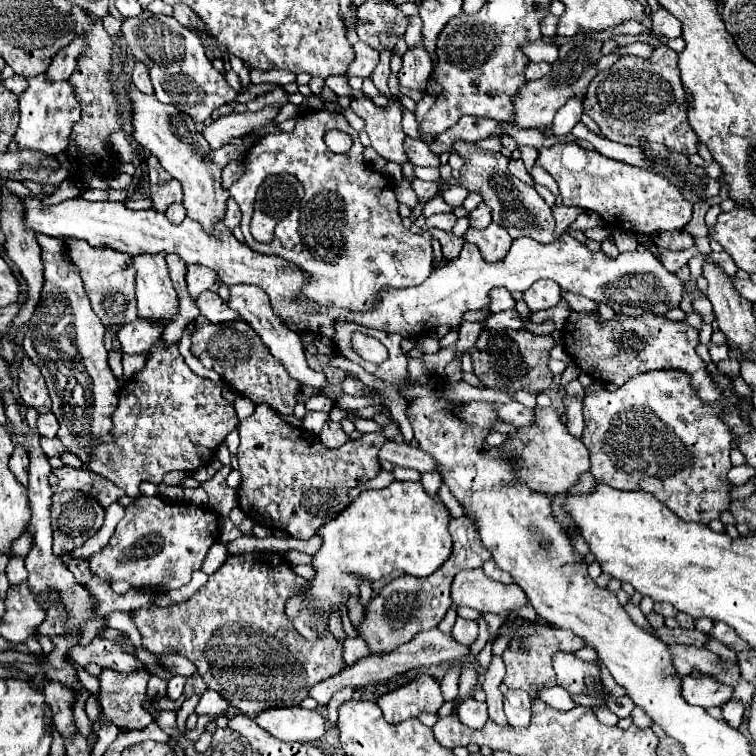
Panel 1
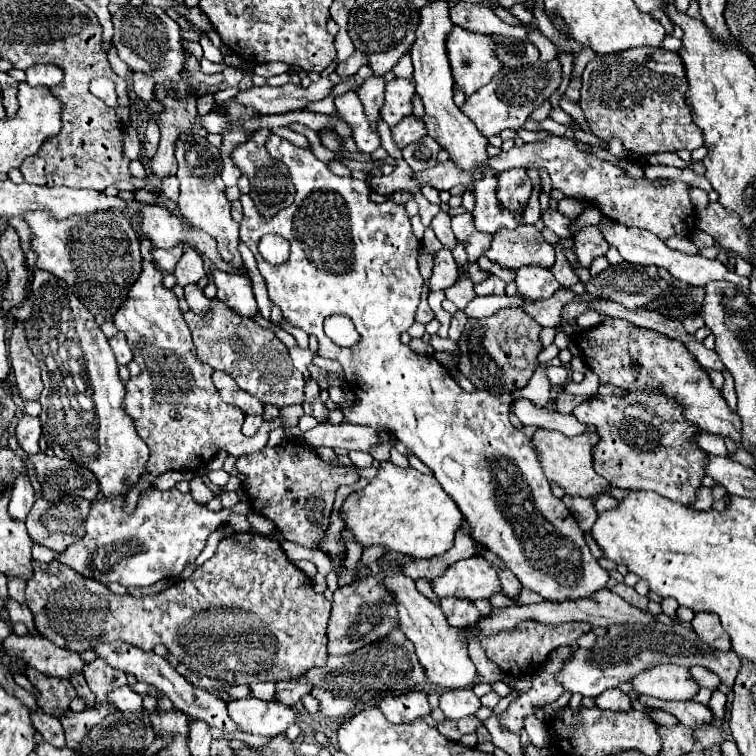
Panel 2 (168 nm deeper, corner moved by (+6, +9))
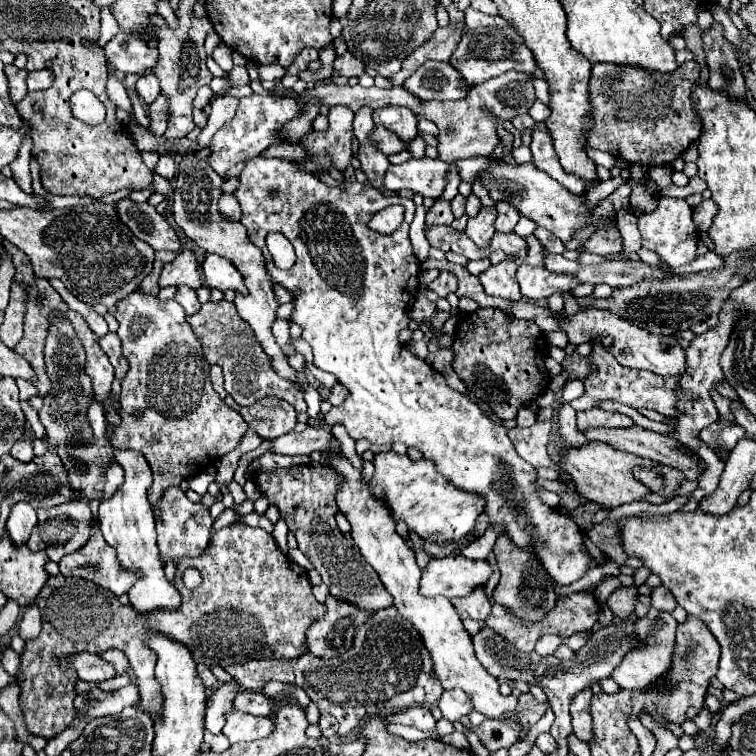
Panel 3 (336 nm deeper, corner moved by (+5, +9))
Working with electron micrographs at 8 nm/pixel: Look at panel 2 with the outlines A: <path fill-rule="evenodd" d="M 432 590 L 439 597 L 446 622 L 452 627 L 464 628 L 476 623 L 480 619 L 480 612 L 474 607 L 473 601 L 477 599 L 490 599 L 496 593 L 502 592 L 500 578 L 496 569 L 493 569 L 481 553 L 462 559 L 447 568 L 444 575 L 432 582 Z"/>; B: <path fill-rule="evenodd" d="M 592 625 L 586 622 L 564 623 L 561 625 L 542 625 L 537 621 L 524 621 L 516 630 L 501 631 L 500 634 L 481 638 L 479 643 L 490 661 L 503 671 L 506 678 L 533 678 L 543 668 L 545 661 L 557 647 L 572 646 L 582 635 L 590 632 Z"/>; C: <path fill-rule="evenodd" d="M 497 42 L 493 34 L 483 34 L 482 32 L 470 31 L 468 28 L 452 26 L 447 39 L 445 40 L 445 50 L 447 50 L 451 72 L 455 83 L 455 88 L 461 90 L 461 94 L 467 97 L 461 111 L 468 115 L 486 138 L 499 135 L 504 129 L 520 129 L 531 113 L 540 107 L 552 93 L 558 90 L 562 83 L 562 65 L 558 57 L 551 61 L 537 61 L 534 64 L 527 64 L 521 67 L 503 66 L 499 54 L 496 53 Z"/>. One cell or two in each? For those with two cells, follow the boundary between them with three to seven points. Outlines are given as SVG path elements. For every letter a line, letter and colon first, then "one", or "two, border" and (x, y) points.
A: two, border (441, 600), (444, 597), (456, 596), (472, 601)
B: one
C: two, border (502, 65), (489, 82), (467, 97)

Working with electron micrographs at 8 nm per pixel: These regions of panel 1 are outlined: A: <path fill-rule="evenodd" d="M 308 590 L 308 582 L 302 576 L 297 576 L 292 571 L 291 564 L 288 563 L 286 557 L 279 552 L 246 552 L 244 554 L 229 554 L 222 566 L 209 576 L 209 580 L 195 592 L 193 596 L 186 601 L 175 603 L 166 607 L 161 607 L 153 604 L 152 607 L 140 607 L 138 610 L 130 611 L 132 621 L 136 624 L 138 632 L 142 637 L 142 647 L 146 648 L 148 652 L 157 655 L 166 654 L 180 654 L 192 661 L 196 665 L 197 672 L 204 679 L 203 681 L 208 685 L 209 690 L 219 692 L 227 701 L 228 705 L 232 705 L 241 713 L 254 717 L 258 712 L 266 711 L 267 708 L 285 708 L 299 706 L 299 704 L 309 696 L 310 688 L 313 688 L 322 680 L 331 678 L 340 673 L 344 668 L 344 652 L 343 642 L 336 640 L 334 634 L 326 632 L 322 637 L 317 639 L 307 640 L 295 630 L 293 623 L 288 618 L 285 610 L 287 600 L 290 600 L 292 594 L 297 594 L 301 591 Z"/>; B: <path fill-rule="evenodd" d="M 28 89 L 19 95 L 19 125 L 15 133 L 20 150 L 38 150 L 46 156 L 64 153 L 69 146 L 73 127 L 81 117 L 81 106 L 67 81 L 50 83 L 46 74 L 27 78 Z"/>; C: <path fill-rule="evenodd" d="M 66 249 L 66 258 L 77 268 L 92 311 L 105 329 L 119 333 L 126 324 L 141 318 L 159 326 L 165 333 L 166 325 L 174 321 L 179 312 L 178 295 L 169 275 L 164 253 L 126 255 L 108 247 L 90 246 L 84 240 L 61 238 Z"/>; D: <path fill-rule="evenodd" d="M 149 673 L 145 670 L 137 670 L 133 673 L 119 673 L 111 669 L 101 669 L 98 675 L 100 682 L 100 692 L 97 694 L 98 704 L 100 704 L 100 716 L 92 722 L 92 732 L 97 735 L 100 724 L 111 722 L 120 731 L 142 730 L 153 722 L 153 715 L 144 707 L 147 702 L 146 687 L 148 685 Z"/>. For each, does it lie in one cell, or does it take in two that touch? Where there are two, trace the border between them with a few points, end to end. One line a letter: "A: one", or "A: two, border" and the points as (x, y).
A: one
B: one
C: two, border (133, 257), (135, 307), (136, 314), (139, 317)
D: one

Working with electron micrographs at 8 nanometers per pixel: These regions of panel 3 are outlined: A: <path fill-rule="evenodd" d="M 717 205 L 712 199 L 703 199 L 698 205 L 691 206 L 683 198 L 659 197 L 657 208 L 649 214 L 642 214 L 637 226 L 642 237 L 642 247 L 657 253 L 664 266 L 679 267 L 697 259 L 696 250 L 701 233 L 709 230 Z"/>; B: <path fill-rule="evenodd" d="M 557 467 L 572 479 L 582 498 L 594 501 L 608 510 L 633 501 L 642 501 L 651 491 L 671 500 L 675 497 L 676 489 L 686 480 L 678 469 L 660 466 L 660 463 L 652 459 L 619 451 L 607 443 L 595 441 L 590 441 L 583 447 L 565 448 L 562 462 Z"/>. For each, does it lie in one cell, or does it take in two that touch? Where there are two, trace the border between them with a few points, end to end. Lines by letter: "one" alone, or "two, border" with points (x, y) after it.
A: two, border (692, 206), (691, 220), (700, 233)
B: two, border (659, 466), (655, 468), (637, 468), (633, 472), (650, 491)

